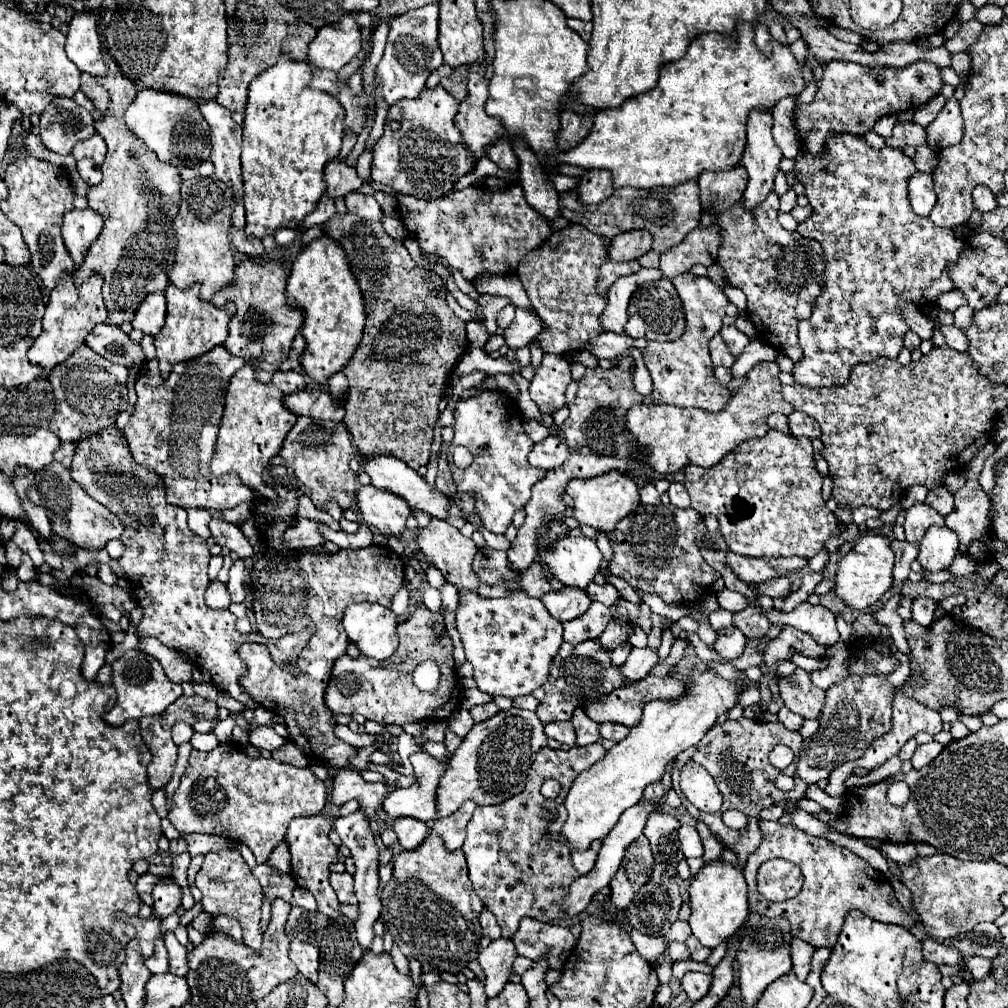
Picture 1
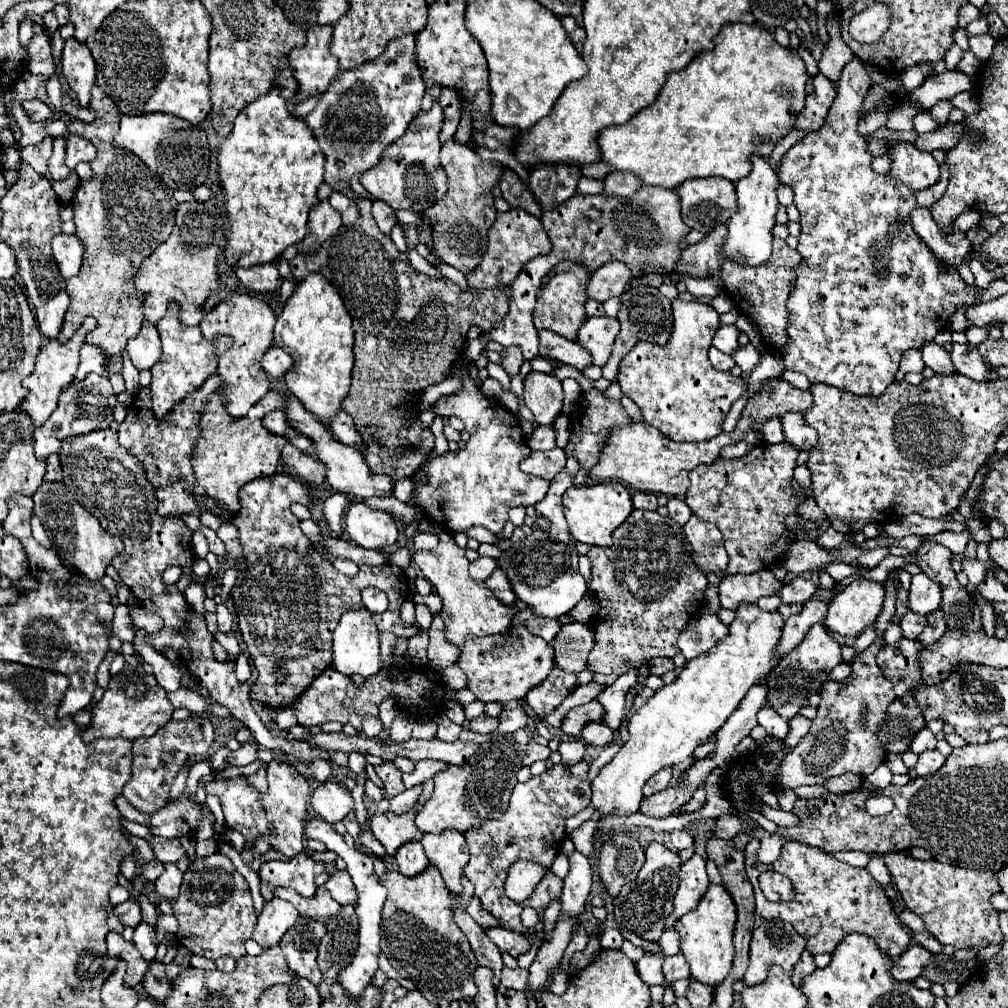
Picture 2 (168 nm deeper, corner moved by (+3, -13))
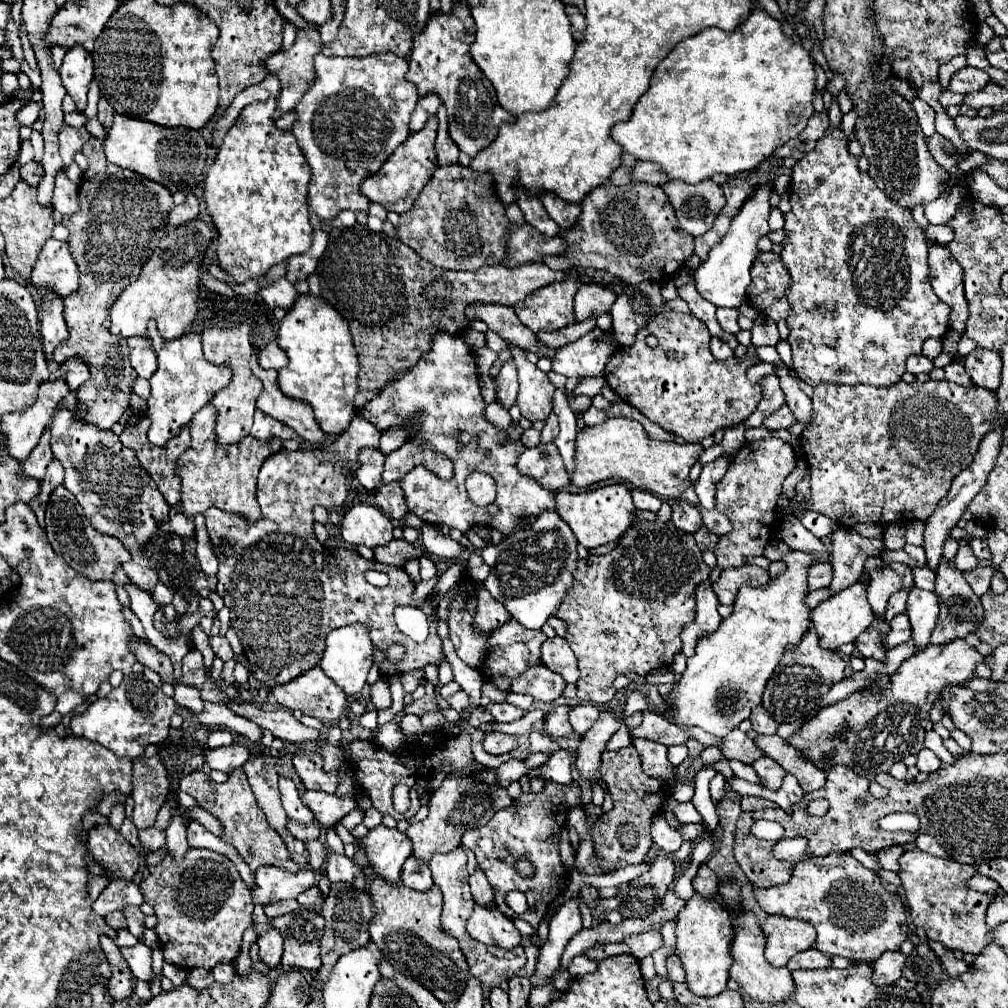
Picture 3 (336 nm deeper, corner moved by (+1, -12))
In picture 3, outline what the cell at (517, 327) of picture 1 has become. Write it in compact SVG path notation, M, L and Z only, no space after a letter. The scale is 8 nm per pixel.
M513 358L507 360L507 362L503 362L501 372L495 378L495 382L497 382L497 400L503 402L505 408L511 408L513 402L515 402L515 396L517 396L517 388L519 388L517 368L515 368Z

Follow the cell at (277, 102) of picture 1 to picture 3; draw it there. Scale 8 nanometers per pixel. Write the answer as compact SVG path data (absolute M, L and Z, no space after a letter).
M275 98L265 102L255 102L239 114L233 128L227 132L223 144L219 146L215 164L207 172L205 180L205 206L207 214L213 218L219 244L217 244L217 260L223 270L227 270L235 282L245 282L251 278L259 278L267 274L273 264L279 264L295 254L303 254L311 248L313 228L309 224L309 208L307 208L307 184L311 178L311 168L307 168L307 160L303 150L299 150L299 142L295 140L291 130L279 130L273 120Z

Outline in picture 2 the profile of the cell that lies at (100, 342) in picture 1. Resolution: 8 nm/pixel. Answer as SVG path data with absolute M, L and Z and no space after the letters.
M85 343L81 347L81 363L75 373L75 381L83 381L93 371L97 375L105 375L105 353L101 353L101 349Z

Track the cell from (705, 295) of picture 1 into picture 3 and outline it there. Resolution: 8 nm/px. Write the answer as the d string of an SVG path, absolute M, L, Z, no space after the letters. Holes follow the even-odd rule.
M661 314L659 326L639 330L631 348L617 348L605 366L605 380L625 402L663 430L689 442L703 440L721 428L731 428L749 418L763 396L761 386L751 384L745 376L745 370L759 362L755 348L748 348L743 359L717 360L709 350L709 340L711 334L707 334L705 322L693 314ZM649 334L657 338L653 348L645 342ZM667 350L675 350L677 358L669 360Z

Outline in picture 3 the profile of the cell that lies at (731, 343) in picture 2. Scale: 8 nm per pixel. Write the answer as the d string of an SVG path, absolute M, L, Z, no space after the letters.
M717 308L717 320L725 332L731 332L731 334L739 332L737 316L739 316L737 308Z

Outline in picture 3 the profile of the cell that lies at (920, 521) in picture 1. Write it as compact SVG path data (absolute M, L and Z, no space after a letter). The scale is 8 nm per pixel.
M941 558L939 566L937 566L937 582L935 582L935 594L939 598L939 618L937 618L937 626L931 634L931 644L947 644L955 638L963 638L971 632L975 632L975 628L979 628L981 620L983 620L983 606L977 594L973 594L971 586L965 582L963 574L959 570L951 570L945 562L945 558Z

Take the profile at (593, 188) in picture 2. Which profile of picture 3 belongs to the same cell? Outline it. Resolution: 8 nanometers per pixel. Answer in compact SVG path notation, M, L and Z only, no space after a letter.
M623 166L617 168L607 180L607 184L613 184L613 186L623 186L627 182L629 182L629 168L623 168Z

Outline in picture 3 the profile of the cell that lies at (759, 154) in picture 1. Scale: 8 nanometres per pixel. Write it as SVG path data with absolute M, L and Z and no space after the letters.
M773 182L757 184L751 190L751 196L741 206L741 212L733 218L729 232L723 236L723 240L719 244L715 244L711 248L709 258L705 262L701 262L701 266L695 270L695 282L697 282L699 294L705 300L713 302L715 306L737 308L745 300L745 288L751 284L749 270L753 268L753 262L761 252L757 246L757 240L761 236L767 236L771 230L767 224L767 216L771 210L771 204L769 204L771 192L773 192Z

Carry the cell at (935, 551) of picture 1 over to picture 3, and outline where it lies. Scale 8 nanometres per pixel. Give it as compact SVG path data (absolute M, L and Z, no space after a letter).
M913 588L907 598L907 616L911 620L913 628L913 642L917 650L925 648L929 644L929 636L937 624L937 614L939 614L939 604L935 592L929 590L919 590Z

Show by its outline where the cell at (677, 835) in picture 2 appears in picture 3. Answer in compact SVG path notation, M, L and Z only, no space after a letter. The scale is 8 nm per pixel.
M657 812L653 816L651 834L653 834L653 842L657 844L657 848L663 850L663 852L667 852L667 854L675 852L681 846L681 842L683 842L681 832L667 822L667 818L665 818L663 812Z

